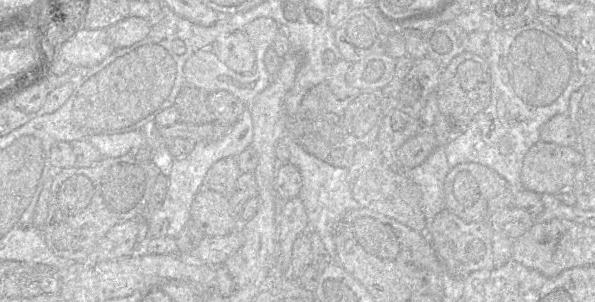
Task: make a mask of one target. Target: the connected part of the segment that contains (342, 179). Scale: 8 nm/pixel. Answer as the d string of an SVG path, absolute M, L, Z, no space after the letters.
M288 133L281 140L285 141L290 151L287 163L297 167L302 176L302 186L298 198L304 204L309 230L319 234L333 262L337 262L337 251L333 240L333 226L348 211L361 207L352 196L348 169L332 166L308 153Z

